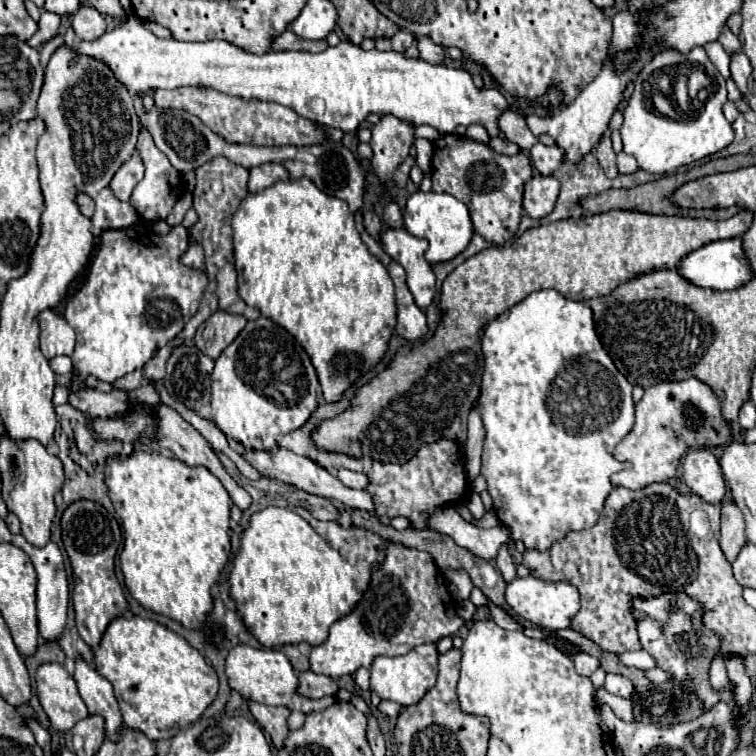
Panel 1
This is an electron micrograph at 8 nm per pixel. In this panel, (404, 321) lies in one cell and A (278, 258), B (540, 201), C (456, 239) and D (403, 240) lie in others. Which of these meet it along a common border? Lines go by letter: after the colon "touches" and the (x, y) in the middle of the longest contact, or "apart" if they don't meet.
A: touches (394, 297)
B: apart
C: apart
D: touches (407, 285)

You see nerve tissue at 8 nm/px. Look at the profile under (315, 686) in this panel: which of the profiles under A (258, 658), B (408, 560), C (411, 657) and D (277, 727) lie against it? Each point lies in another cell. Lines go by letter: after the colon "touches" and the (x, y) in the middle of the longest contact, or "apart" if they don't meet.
A: touches (309, 697)
B: touches (323, 674)
C: apart
D: apart

